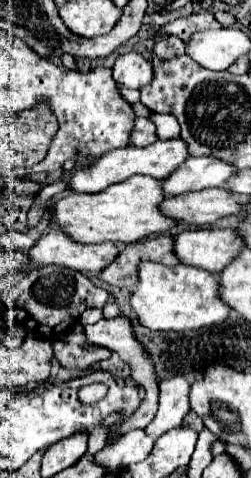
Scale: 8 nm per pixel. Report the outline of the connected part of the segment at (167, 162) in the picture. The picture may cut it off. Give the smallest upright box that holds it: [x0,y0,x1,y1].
[68,138,188,194]

